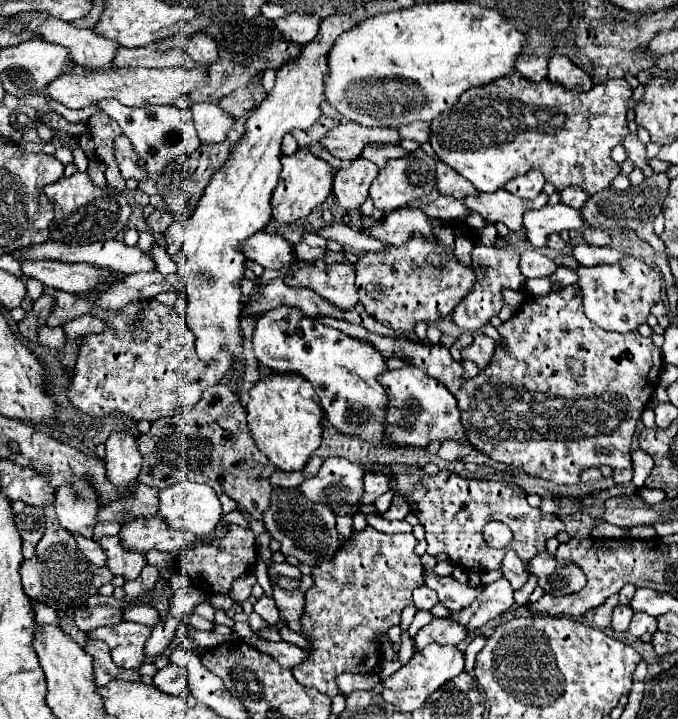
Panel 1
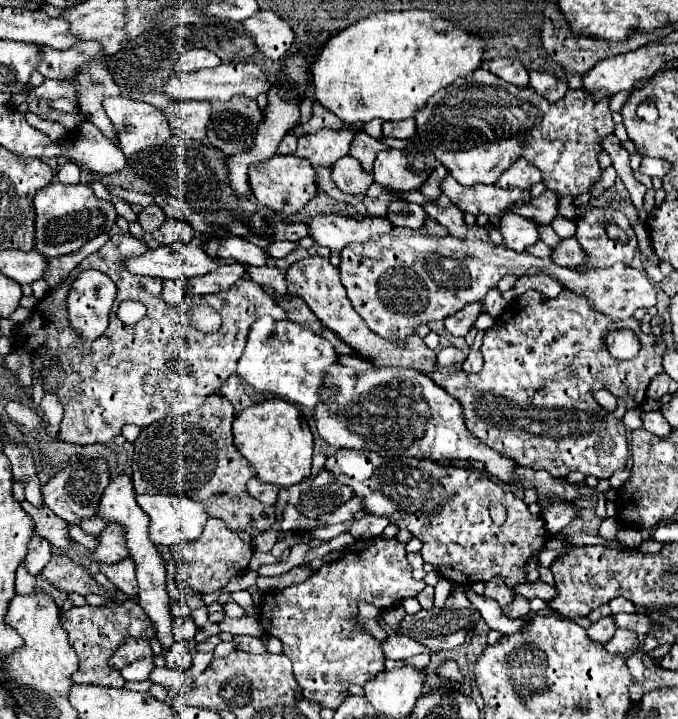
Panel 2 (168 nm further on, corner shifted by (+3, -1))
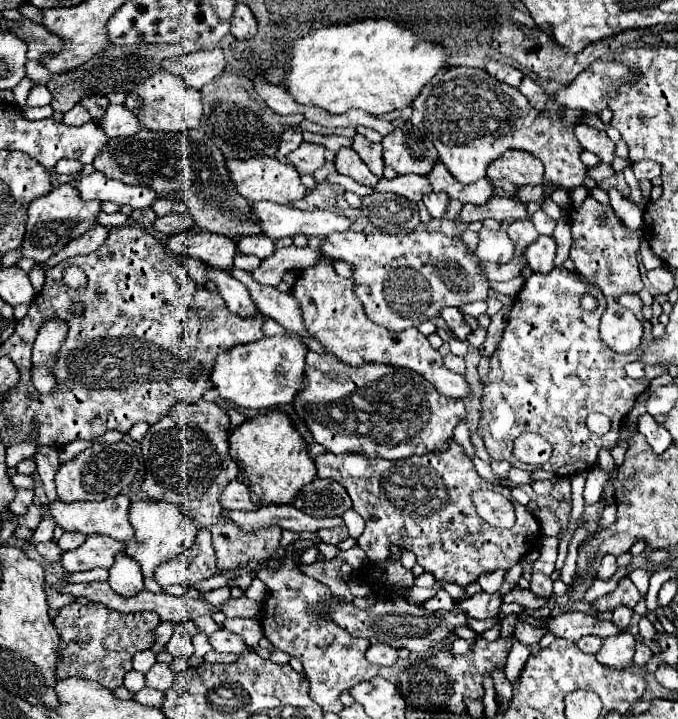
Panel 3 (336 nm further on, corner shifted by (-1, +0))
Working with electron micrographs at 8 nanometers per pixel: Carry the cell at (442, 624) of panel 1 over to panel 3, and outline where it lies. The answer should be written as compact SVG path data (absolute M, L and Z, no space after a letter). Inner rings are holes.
M376 644L376 646L370 646L364 654L364 658L372 664L378 664L378 666L392 666L396 664L398 660L398 652L396 648L392 646L384 646L384 644Z

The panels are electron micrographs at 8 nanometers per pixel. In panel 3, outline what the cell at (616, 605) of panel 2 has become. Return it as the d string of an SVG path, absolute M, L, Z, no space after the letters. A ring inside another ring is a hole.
M618 606L618 608L614 610L614 618L612 618L612 622L616 622L616 626L618 626L620 630L624 630L624 628L628 628L630 618L632 618L632 610L626 608L626 606Z

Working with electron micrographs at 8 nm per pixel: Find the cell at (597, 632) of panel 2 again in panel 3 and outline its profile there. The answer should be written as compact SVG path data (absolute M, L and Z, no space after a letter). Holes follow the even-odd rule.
M584 636L582 640L576 642L576 646L582 652L586 652L586 654L596 654L596 650L602 646L602 638L598 638L598 636Z

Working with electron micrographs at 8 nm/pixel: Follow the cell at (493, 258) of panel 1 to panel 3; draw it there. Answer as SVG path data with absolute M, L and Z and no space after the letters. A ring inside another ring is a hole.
M444 308L440 312L440 316L444 318L444 322L448 324L448 328L452 330L452 334L458 338L458 340L466 340L466 336L472 332L472 328L466 324L462 312L458 308Z

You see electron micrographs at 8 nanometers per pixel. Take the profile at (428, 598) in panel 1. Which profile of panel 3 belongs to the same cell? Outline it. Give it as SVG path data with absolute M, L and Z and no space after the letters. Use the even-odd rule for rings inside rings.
M440 590L434 598L430 598L430 600L426 600L426 602L424 602L424 608L426 608L426 610L430 610L430 612L452 610L452 608L454 608L454 598L452 598L448 592Z

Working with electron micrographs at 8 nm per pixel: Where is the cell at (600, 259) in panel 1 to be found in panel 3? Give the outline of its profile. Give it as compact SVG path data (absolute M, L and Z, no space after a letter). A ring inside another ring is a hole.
M538 236L538 240L524 250L524 256L534 272L550 272L554 268L554 256L556 256L554 238Z

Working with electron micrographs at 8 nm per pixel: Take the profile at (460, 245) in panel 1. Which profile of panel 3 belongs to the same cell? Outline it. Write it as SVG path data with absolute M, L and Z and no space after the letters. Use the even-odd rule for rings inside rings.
M426 194L422 198L422 202L426 204L428 212L434 216L434 218L440 218L442 214L446 214L446 206L448 206L448 194Z

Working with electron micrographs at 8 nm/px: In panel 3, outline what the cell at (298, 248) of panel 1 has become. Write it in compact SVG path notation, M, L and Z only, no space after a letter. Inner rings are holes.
M242 236L242 238L236 238L236 248L238 252L242 254L256 254L260 258L268 258L268 254L272 254L276 248L274 248L274 242L270 238L264 238L264 236Z

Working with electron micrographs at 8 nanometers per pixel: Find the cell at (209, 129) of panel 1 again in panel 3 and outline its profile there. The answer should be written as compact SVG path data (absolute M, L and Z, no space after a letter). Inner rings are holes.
M156 70L148 80L136 84L130 92L126 92L124 106L138 118L142 126L154 132L184 132L198 128L202 116L202 100L200 92L192 90L180 76L170 74L166 70Z

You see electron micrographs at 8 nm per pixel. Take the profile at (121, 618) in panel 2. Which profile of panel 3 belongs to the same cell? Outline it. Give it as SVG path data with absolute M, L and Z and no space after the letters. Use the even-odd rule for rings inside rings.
M72 602L58 610L58 616L52 620L60 644L58 644L58 664L56 664L56 678L88 678L100 682L108 690L116 690L122 686L124 674L132 670L132 658L140 650L148 650L152 642L152 630L160 618L152 612L136 612L136 614L122 614L100 606L98 602L78 604Z

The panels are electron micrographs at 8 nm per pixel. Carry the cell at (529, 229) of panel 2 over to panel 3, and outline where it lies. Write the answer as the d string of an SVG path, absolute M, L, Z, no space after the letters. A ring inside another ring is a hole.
M482 228L478 232L478 246L474 250L474 254L480 258L480 262L494 262L494 264L508 264L512 260L512 252L514 252L514 244L508 238L506 232L492 232Z

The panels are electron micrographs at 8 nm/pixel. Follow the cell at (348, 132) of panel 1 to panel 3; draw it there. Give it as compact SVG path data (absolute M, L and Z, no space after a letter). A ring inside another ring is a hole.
M304 142L304 144L298 146L292 154L288 154L286 160L288 160L300 174L314 174L314 172L316 172L318 168L322 168L322 164L326 162L324 150L326 150L324 146Z

